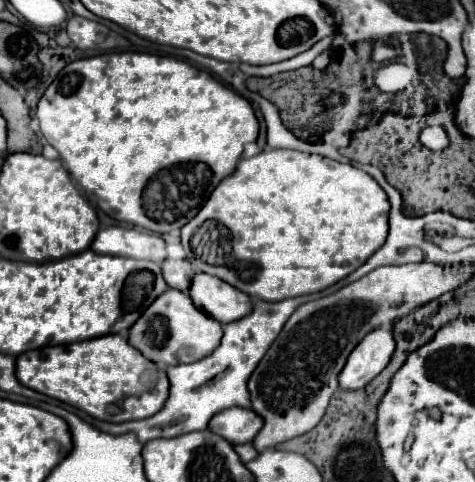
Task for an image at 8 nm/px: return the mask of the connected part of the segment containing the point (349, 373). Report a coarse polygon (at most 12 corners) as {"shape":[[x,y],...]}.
{"shape":[[390,327],[368,333],[340,373],[340,389],[366,387],[390,363]]}

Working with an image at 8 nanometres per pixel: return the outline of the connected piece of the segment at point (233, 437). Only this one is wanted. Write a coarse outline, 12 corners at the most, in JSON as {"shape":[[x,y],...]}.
{"shape":[[230,407],[208,423],[232,445],[248,443],[262,429],[252,409]]}

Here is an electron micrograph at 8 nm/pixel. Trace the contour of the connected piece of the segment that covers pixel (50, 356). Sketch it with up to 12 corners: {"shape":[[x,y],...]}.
{"shape":[[102,335],[16,357],[26,387],[92,417],[144,419],[168,377]]}

